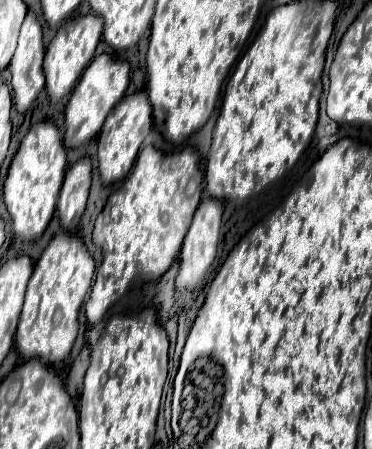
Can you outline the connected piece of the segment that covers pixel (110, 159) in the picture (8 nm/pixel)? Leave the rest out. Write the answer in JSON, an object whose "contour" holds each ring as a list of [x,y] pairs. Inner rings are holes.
{"contour":[[[145,92],[129,94],[113,108],[113,112],[107,116],[107,120],[101,128],[101,134],[99,134],[99,154],[97,154],[97,158],[99,158],[99,174],[101,174],[103,184],[107,184],[107,186],[115,184],[129,174],[129,170],[133,168],[133,162],[137,158],[139,146],[151,130],[151,124],[153,124],[151,104],[149,104],[149,98],[147,98]]]}

